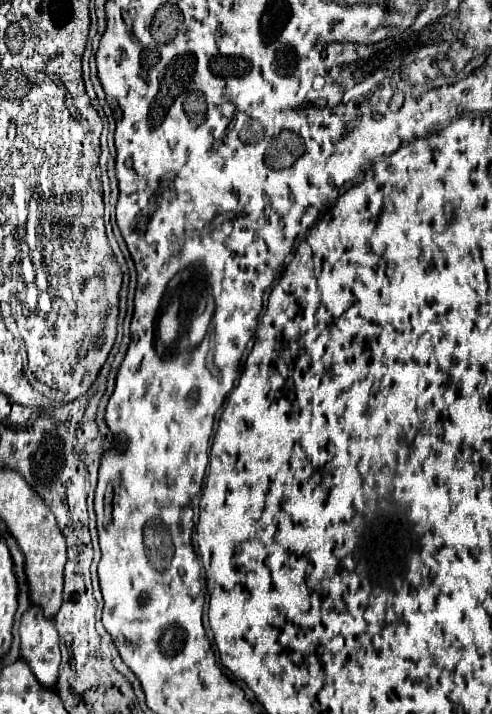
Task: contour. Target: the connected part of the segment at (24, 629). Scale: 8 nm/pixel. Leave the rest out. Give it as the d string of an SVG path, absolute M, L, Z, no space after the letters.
M30 606L20 620L22 638L22 660L28 662L36 680L54 688L60 668L60 640L52 620L44 618L40 606Z

